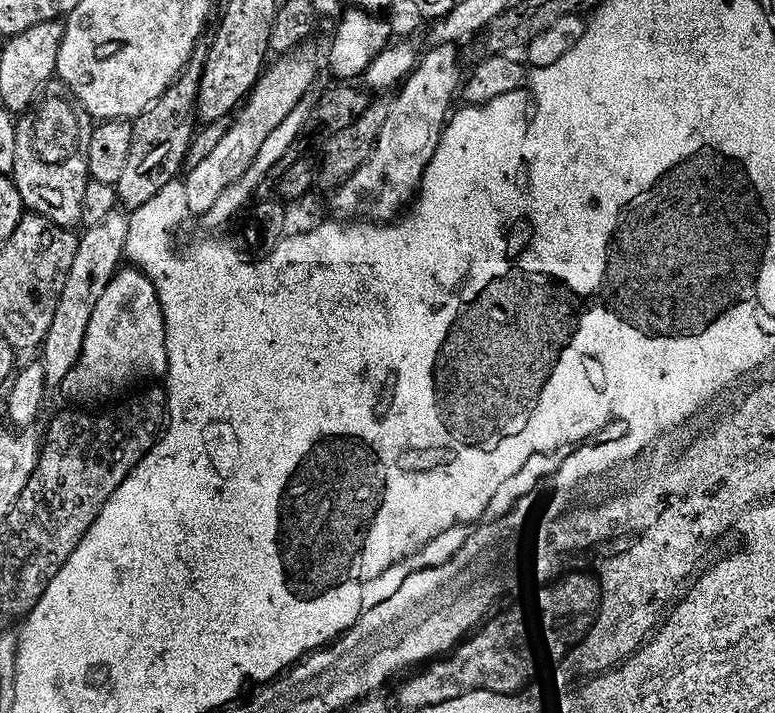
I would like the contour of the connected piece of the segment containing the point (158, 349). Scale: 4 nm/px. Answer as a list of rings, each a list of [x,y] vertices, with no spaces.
[[[121,267],[106,286],[106,294],[94,306],[94,318],[86,330],[80,360],[66,374],[58,389],[72,406],[88,406],[95,400],[108,400],[115,392],[140,384],[143,380],[160,382],[168,375],[166,322],[158,294],[148,278],[137,268]]]

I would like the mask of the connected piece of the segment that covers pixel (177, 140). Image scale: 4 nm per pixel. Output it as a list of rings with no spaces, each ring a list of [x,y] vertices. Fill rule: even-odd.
[[[200,54],[192,56],[188,65],[181,70],[180,77],[168,87],[166,94],[162,94],[162,98],[158,98],[158,102],[151,104],[141,116],[136,117],[132,124],[130,158],[126,161],[126,170],[123,172],[122,178],[116,183],[116,198],[121,209],[128,208],[124,210],[129,213],[137,212],[139,208],[146,206],[146,202],[150,202],[150,198],[158,198],[158,190],[162,190],[170,181],[181,175],[179,172],[182,172],[184,168],[184,159],[192,145],[192,137],[198,131],[196,99],[203,73],[204,56]]]

